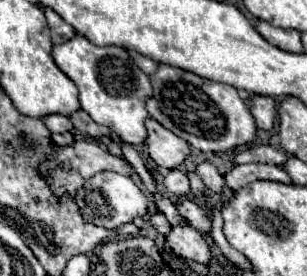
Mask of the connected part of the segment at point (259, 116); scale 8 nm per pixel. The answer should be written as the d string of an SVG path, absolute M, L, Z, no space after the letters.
M254 95L252 97L252 107L250 107L256 125L260 129L272 129L274 127L274 119L276 119L276 103L272 97L266 95Z

